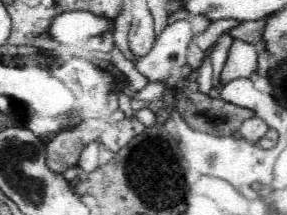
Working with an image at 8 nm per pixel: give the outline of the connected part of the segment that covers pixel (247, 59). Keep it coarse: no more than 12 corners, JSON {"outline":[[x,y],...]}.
{"outline":[[235,41],[221,87],[257,69],[253,45]]}

